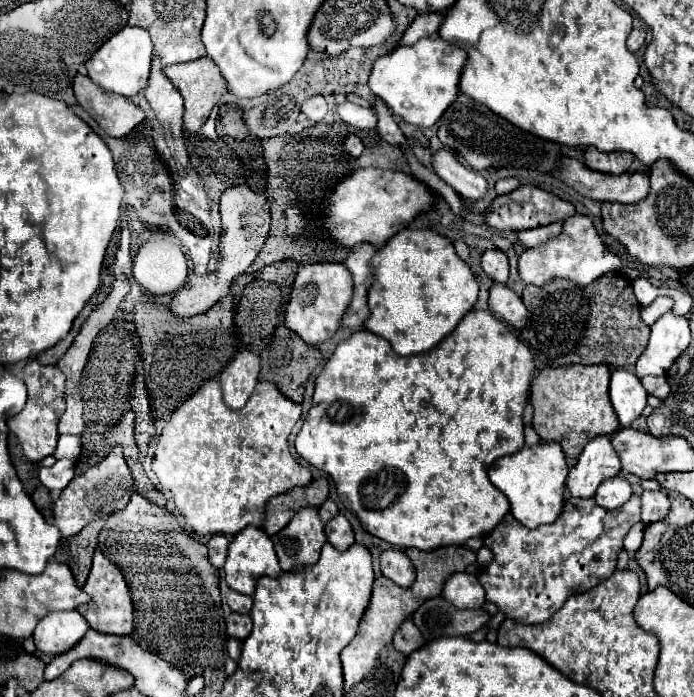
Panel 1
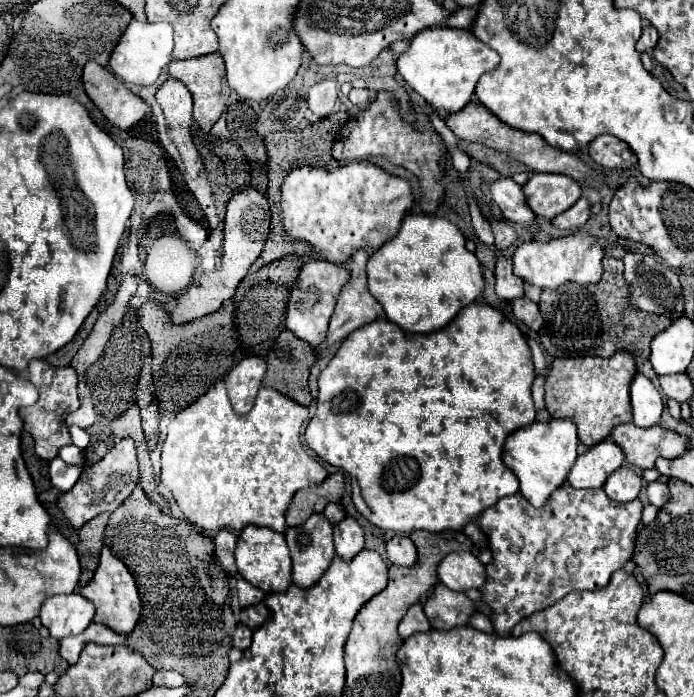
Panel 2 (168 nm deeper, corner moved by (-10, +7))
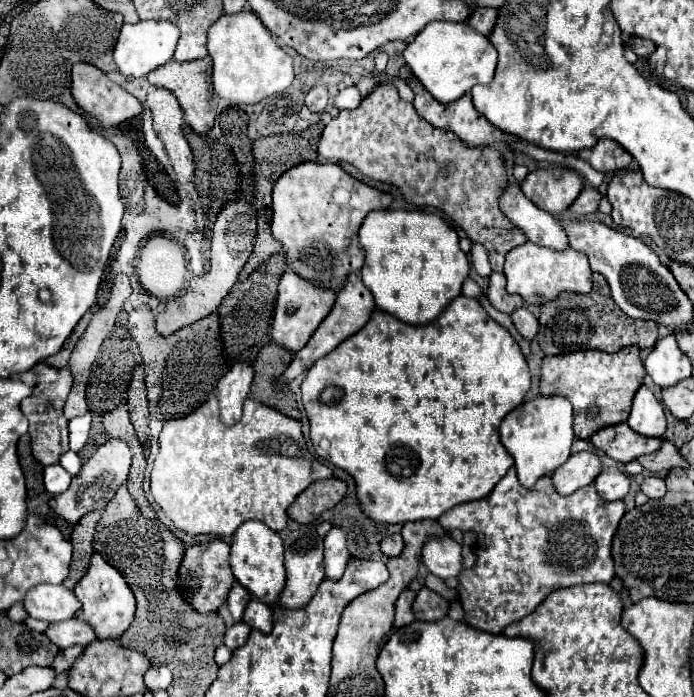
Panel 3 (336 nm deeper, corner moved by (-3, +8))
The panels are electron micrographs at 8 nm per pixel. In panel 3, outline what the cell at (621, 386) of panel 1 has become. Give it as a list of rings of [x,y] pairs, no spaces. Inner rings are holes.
[[[641,385],[635,393],[631,415],[627,419],[629,427],[645,437],[663,437],[665,433],[665,413],[657,397],[647,385]]]

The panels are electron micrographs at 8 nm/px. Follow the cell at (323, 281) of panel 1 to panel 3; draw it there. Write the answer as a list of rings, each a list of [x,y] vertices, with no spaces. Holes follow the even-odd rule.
[[[287,269],[281,277],[279,283],[279,295],[277,295],[277,305],[275,305],[275,315],[273,315],[273,325],[271,325],[271,337],[275,343],[287,347],[289,351],[297,353],[307,345],[319,323],[323,321],[325,315],[329,315],[331,307],[335,303],[335,291],[333,289],[321,289],[315,283],[299,277],[295,271]]]

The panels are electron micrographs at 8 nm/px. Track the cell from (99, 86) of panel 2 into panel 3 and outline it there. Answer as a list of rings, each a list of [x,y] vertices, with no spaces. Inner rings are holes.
[[[77,63],[73,65],[73,77],[71,77],[71,93],[75,97],[75,101],[79,103],[79,107],[83,111],[87,111],[89,115],[97,117],[103,127],[115,127],[127,119],[137,117],[143,111],[143,105],[139,103],[139,99],[135,99],[133,95],[129,95],[121,85],[117,85],[115,81],[111,81],[103,71],[99,71],[97,67],[89,65],[89,63]]]

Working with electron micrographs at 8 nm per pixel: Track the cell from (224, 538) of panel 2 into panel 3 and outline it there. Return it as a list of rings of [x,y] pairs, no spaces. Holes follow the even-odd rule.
[[[211,539],[203,541],[199,545],[187,547],[183,555],[183,563],[179,569],[179,585],[187,601],[199,611],[199,613],[209,613],[217,611],[219,605],[227,599],[227,593],[233,585],[235,577],[229,567],[229,545],[223,539]]]

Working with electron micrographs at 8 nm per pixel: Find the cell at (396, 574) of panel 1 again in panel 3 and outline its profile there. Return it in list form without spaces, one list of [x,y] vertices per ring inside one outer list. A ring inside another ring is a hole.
[[[389,535],[381,541],[381,551],[387,557],[397,557],[403,551],[403,537],[401,535]]]

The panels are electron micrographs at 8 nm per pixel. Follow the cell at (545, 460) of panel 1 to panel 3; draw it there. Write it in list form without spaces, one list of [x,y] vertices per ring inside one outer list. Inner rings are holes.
[[[537,397],[513,409],[501,423],[501,443],[515,461],[517,479],[531,489],[541,477],[551,475],[571,455],[573,411],[565,397]]]

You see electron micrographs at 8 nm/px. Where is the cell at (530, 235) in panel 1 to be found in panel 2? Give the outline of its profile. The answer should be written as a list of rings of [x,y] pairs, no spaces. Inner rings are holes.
[[[582,196],[572,208],[568,208],[560,216],[556,216],[552,220],[552,224],[562,230],[576,230],[576,228],[584,226],[588,218],[590,218],[590,202],[588,202],[588,198]]]

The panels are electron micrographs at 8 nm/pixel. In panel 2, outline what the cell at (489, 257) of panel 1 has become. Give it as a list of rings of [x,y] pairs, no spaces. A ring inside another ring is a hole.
[[[498,258],[496,260],[496,294],[500,300],[514,300],[524,296],[524,282],[514,276],[512,272],[512,260],[510,258]]]

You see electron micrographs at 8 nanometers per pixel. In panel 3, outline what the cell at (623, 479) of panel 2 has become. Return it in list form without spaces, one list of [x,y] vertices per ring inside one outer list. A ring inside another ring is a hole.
[[[609,467],[599,473],[599,477],[595,479],[595,487],[597,487],[597,493],[601,499],[619,501],[629,493],[631,481],[629,481],[627,473],[621,471],[619,467]]]

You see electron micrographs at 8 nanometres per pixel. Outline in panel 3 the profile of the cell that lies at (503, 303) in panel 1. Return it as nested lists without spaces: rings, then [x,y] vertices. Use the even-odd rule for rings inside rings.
[[[519,307],[517,311],[513,311],[511,319],[513,319],[517,331],[519,331],[527,341],[531,341],[531,339],[537,335],[539,323],[537,323],[537,319],[533,317],[533,313],[529,313],[525,307]]]

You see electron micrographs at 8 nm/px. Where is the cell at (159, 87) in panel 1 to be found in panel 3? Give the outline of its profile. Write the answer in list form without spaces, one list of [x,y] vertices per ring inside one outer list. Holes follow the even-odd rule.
[[[153,89],[147,95],[147,105],[153,113],[153,129],[163,141],[179,181],[189,183],[195,171],[195,163],[191,147],[183,137],[183,111],[177,97],[169,89]]]

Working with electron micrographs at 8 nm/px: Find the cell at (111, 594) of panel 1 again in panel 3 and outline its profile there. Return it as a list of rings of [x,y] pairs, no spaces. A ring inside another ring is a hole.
[[[93,553],[91,565],[87,569],[87,575],[75,585],[75,595],[81,601],[81,609],[75,613],[77,619],[89,623],[93,631],[97,633],[97,639],[119,639],[135,617],[135,597],[125,583],[123,575],[111,567],[99,553]]]

